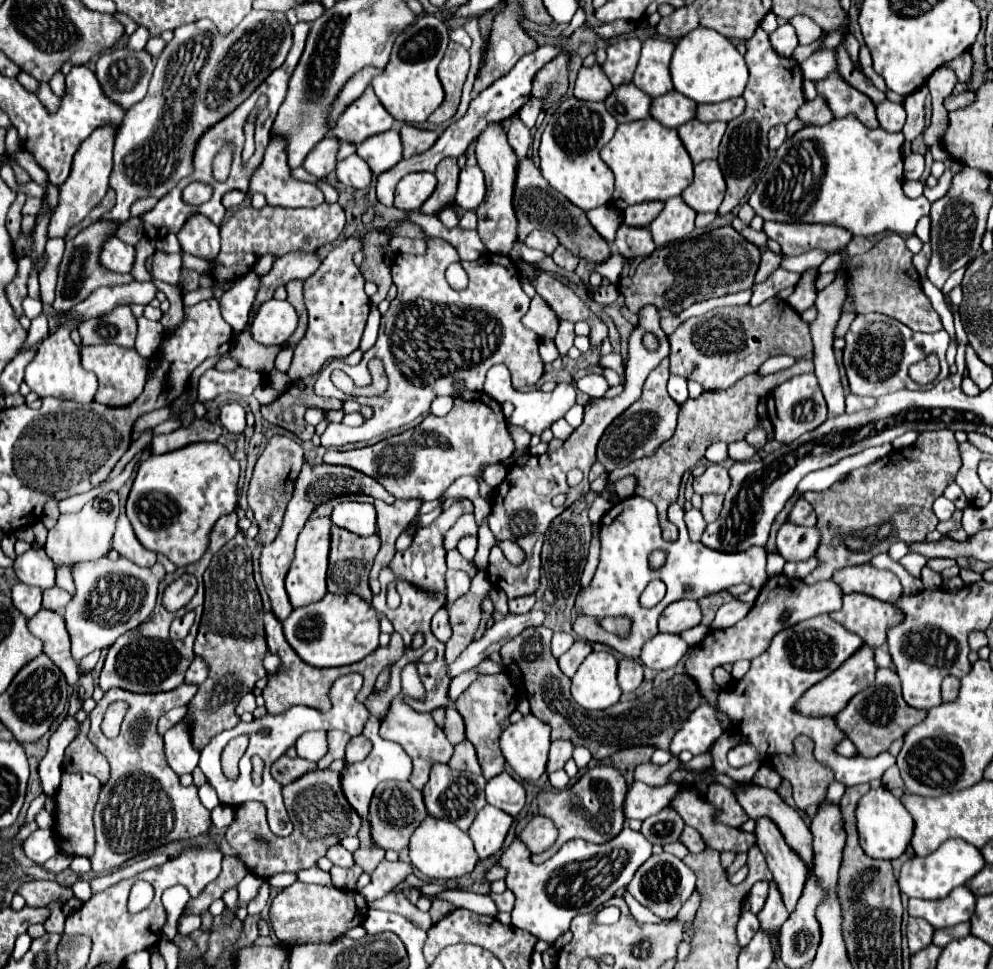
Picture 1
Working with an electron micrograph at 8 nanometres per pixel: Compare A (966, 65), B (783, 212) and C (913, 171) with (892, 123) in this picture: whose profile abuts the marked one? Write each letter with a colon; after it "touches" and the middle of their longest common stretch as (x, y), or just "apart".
A: apart
B: touches (889, 131)
C: apart

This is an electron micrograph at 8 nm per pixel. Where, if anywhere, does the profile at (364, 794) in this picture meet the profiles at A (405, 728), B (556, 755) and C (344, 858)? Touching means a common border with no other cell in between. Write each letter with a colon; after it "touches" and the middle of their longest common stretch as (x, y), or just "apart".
A: touches (403, 749)
B: apart
C: apart

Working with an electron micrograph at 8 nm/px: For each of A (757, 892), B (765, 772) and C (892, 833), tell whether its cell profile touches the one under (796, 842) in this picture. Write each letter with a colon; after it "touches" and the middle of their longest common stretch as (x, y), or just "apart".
A: apart
B: touches (763, 786)
C: apart

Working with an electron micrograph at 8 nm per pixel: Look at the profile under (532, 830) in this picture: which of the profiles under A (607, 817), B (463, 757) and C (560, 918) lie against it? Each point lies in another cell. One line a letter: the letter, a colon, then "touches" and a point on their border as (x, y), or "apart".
A: touches (556, 830)
B: apart
C: touches (525, 845)

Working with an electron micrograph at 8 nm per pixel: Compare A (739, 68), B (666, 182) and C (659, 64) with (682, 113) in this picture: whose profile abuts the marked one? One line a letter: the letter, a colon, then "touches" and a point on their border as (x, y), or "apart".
A: touches (686, 95)
B: touches (661, 123)
C: touches (664, 93)

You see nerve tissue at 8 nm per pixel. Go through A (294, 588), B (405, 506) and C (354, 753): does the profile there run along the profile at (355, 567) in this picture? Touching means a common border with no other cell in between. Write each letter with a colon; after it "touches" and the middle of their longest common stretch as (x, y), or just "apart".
A: touches (328, 557)
B: touches (375, 555)
C: apart

